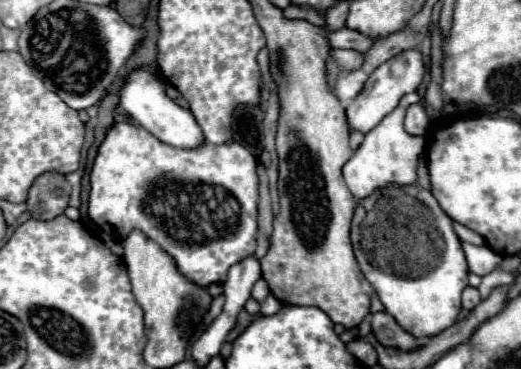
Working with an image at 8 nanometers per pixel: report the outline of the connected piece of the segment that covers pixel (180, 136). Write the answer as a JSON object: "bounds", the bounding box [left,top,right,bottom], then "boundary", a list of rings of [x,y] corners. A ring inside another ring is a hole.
{"bounds":[119,68,205,150],"boundary":[[[137,68],[127,74],[125,84],[119,92],[119,106],[135,120],[139,126],[149,130],[153,136],[157,136],[161,142],[171,144],[175,148],[185,148],[185,150],[195,150],[205,144],[205,136],[201,126],[197,124],[195,116],[187,110],[177,106],[167,94],[165,94],[165,84],[149,70],[149,68]]]}

